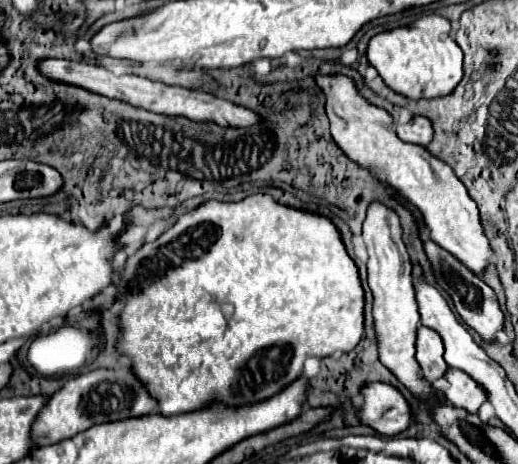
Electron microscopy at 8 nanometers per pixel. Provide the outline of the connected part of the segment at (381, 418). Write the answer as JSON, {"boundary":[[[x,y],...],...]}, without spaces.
{"boundary":[[[372,382],[362,386],[360,394],[362,406],[356,412],[360,424],[370,426],[382,436],[396,436],[408,428],[412,412],[394,386]]]}

